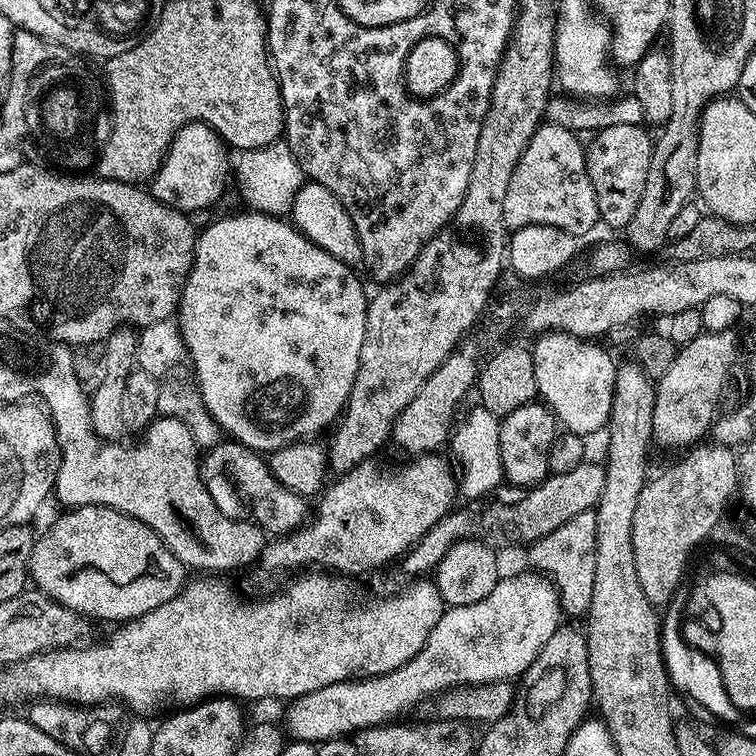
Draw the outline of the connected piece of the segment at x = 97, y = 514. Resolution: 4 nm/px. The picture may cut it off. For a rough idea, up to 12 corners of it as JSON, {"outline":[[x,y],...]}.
{"outline":[[93,504],[58,516],[31,583],[96,620],[175,599],[157,532]]}

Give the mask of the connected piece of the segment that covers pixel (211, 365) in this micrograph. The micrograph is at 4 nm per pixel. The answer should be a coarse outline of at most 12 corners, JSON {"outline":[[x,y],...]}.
{"outline":[[279,215],[197,235],[178,323],[221,433],[348,407],[370,296]]}

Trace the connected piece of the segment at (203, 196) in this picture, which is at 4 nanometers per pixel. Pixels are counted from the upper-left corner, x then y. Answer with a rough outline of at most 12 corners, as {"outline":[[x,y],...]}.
{"outline":[[187,124],[150,181],[152,197],[185,214],[228,184],[220,135]]}

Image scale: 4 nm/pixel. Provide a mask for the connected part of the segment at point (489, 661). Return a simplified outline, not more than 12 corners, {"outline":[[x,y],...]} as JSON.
{"outline":[[545,579],[445,607],[381,676],[291,701],[295,739],[399,721],[449,690],[515,681],[561,627]]}

